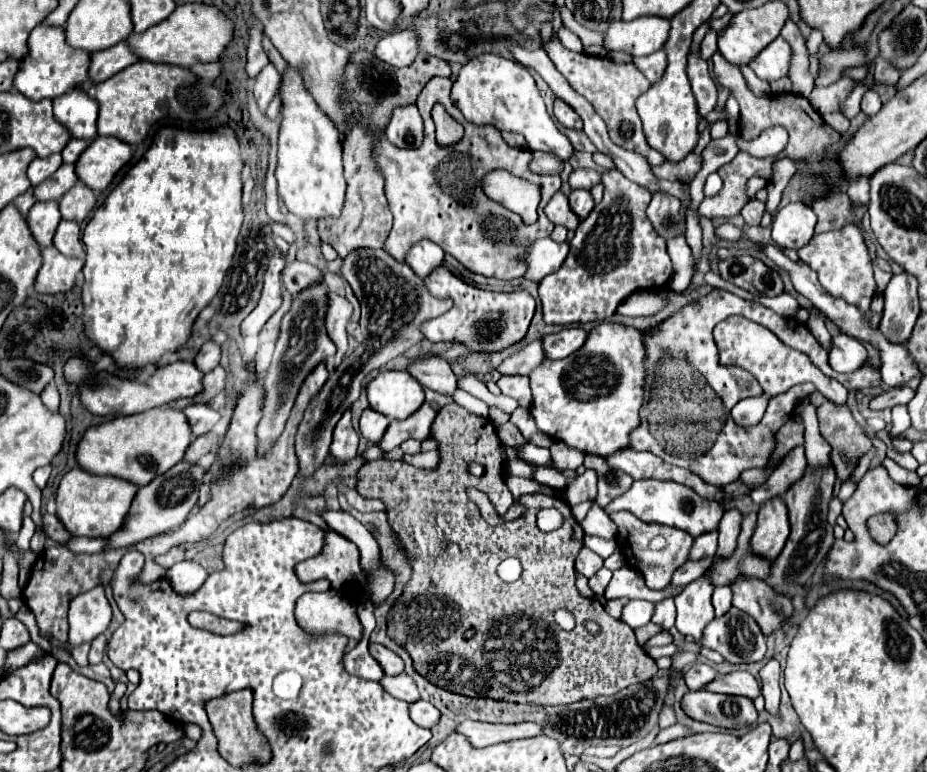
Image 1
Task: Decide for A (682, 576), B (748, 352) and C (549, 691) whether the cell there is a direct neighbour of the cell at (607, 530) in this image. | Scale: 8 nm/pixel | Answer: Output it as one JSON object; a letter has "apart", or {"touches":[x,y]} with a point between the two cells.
{"A":"apart","B":"apart","C":{"touches":[582,528]}}

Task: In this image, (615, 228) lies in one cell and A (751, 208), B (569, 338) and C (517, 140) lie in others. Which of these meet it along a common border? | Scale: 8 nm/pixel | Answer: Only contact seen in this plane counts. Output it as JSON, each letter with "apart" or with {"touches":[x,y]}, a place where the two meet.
{"A":"apart","B":{"touches":[571,325]},"C":"apart"}

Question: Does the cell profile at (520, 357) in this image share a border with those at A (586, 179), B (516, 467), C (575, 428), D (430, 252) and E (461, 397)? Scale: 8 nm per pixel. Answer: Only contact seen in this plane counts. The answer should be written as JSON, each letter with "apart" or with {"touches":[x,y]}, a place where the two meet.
{"A":"apart","B":"apart","C":{"touches":[537,366]},"D":"apart","E":"apart"}

